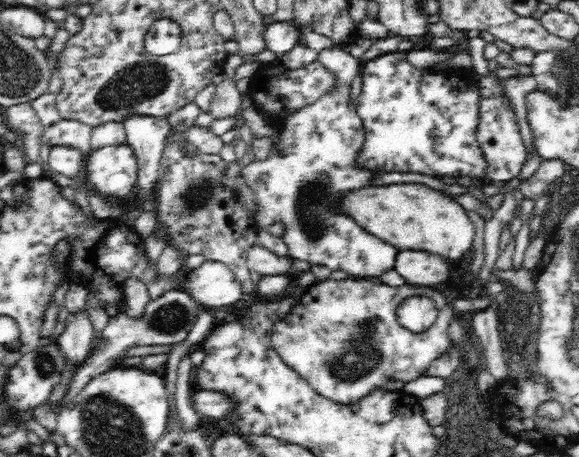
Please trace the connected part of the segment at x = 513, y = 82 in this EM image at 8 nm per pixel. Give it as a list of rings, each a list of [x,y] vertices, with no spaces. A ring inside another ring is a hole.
[[[525,70],[515,77],[510,77],[506,80],[498,79],[498,81],[503,87],[505,95],[510,100],[510,106],[515,111],[520,135],[522,136],[522,141],[524,141],[524,147],[526,147],[528,157],[532,148],[533,136],[532,128],[528,124],[528,116],[526,116],[526,112],[528,112],[526,108],[526,94],[538,90],[537,80]]]

